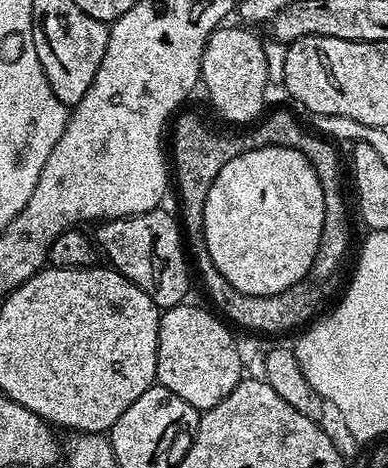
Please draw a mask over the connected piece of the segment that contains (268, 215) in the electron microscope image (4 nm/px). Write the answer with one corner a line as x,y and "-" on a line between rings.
274,145
259,147
255,151
247,151
235,159
231,159
231,163
225,164
223,171
219,171
219,175
215,175
215,183
211,183
211,191
207,191
205,210
203,211
205,246
211,255
211,263
217,268
219,275
223,275
223,279
227,279
227,283
231,283
231,287
235,287
252,297
270,297
276,293
282,293
283,291
287,291
287,287
297,285
307,276
309,268
313,266
313,260
321,242
321,232
323,231
324,222
323,187
311,167
311,163
297,149
292,149
291,147
275,147

